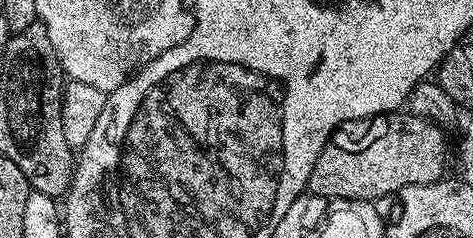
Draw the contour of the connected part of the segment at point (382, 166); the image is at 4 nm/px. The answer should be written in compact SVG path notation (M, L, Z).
M400 110L390 111L383 115L370 115L368 119L356 119L341 124L326 143L325 148L319 153L319 161L311 169L309 178L308 194L318 195L321 199L333 199L329 201L340 201L343 199L364 199L366 201L380 201L386 197L391 197L399 189L410 187L411 185L427 185L435 183L446 174L445 171L445 135L446 132L438 127L436 123L429 123L417 115L402 113Z

